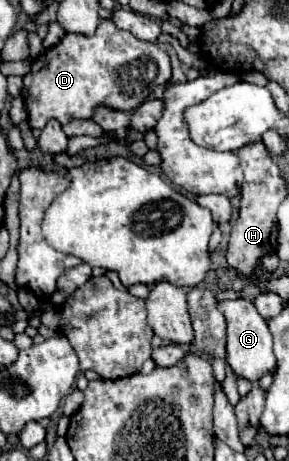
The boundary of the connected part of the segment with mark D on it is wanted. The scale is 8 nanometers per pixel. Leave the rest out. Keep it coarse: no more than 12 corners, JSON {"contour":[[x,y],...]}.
{"contour":[[101,20],[31,60],[29,128],[131,112],[169,54]]}

